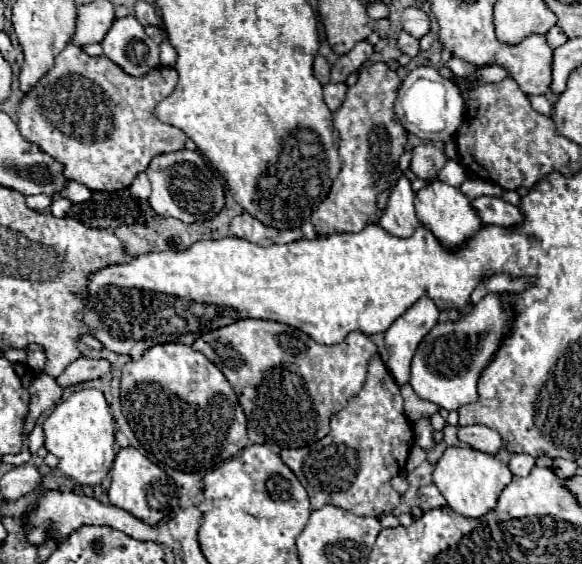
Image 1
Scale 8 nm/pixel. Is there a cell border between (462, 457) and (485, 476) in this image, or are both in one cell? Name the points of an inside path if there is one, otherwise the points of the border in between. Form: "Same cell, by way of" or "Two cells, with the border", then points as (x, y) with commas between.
Same cell, by way of (483, 477)

